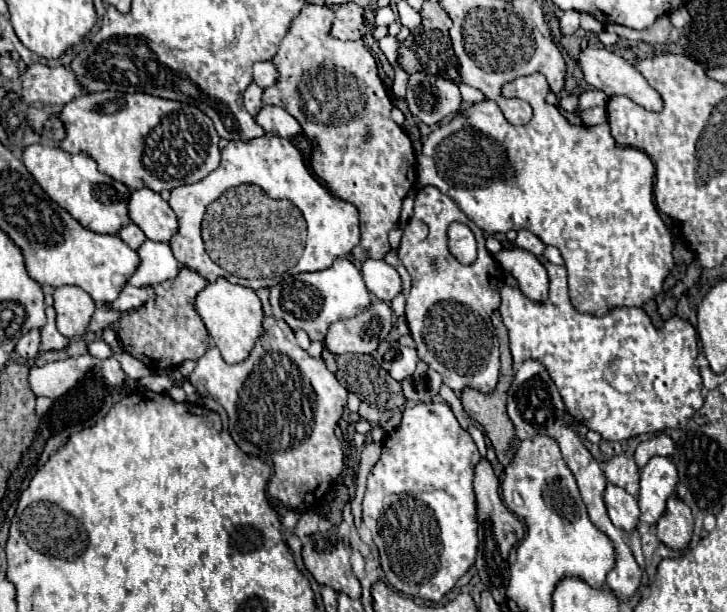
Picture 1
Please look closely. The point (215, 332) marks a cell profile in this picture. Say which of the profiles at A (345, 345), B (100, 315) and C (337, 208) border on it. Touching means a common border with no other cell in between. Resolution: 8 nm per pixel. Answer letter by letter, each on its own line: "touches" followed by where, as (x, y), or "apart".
A: apart
B: apart
C: touches (232, 283)

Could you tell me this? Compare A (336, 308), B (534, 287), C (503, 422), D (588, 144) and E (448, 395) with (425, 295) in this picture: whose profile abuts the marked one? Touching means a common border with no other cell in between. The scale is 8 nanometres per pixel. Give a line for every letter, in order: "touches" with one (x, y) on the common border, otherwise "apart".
A: apart
B: touches (498, 264)
C: touches (499, 360)
D: touches (456, 205)
E: touches (450, 388)

